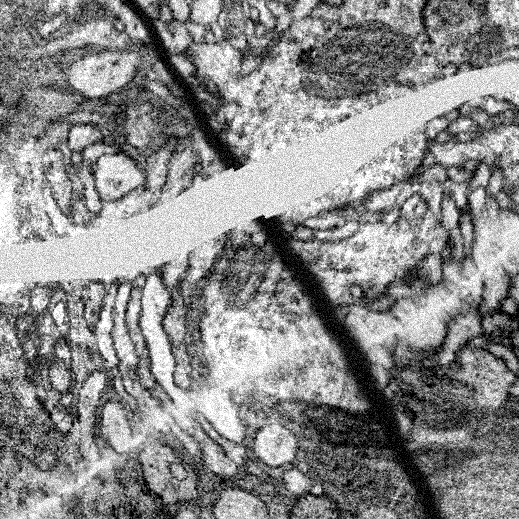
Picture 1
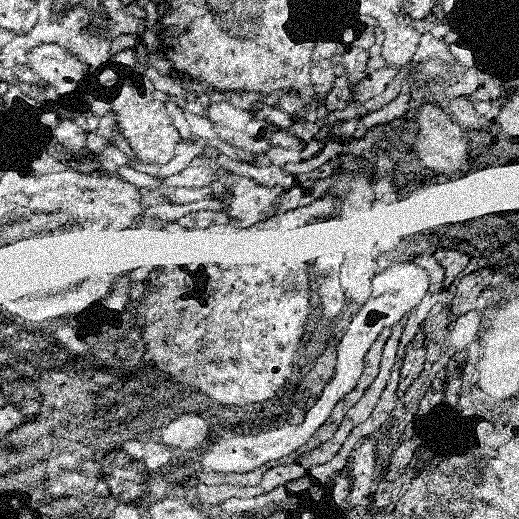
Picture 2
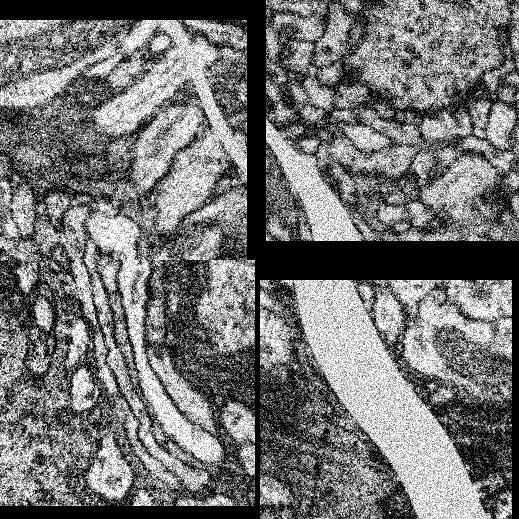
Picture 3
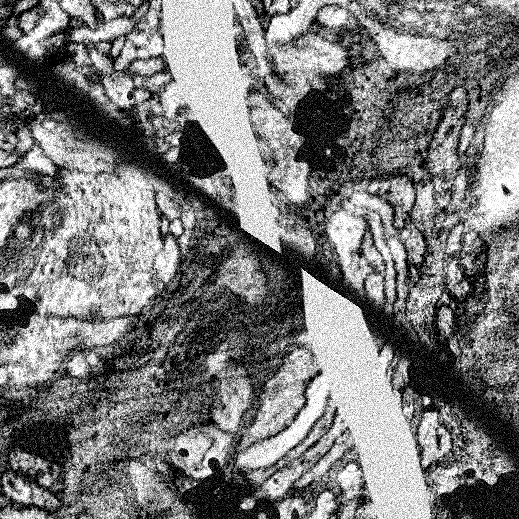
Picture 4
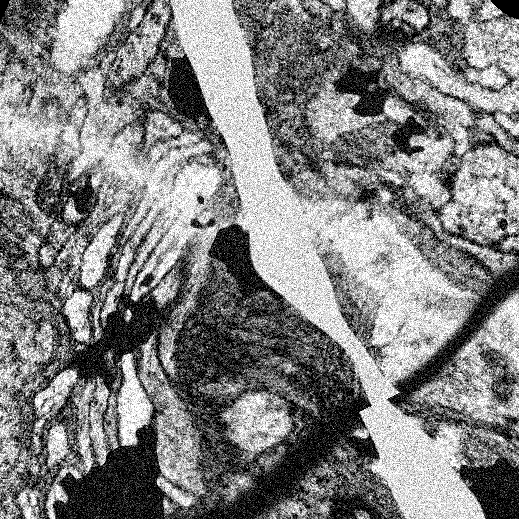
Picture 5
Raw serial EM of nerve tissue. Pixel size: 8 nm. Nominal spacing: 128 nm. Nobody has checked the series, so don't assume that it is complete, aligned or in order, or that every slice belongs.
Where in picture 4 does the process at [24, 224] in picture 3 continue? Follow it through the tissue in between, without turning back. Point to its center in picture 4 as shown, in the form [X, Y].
[441, 160]

